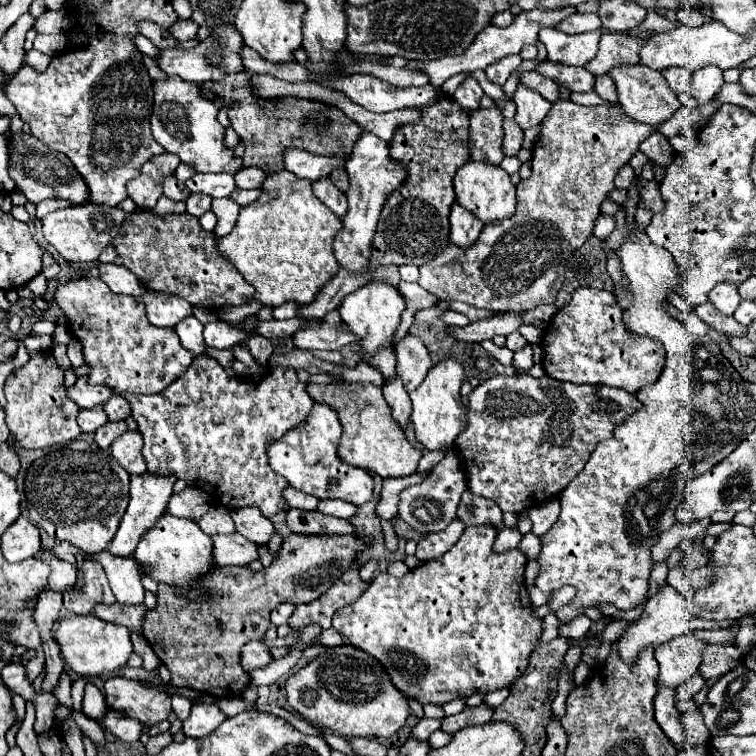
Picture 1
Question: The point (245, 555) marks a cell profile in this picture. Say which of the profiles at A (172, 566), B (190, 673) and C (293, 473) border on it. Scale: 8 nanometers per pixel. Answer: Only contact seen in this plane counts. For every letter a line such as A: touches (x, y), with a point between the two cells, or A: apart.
A: touches (211, 551)
B: touches (230, 565)
C: apart

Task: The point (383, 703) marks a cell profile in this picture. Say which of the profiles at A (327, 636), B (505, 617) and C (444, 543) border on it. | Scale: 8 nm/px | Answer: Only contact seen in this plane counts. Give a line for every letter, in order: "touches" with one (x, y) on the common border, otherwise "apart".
A: touches (336, 645)
B: touches (383, 665)
C: apart

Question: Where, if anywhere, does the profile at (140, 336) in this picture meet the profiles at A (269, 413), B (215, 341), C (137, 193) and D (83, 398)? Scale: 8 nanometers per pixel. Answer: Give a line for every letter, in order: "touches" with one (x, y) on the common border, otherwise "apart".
A: touches (165, 388)
B: apart
C: apart
D: touches (99, 384)

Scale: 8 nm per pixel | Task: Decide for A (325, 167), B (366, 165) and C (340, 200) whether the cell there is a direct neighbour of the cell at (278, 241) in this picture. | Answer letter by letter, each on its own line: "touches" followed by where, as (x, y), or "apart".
A: touches (298, 176)
B: touches (334, 248)
C: touches (324, 203)

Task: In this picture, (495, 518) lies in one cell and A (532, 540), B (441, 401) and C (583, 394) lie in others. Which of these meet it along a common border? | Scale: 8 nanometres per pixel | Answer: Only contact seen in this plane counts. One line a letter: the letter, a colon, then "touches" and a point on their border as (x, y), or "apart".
A: apart
B: apart
C: touches (486, 497)

